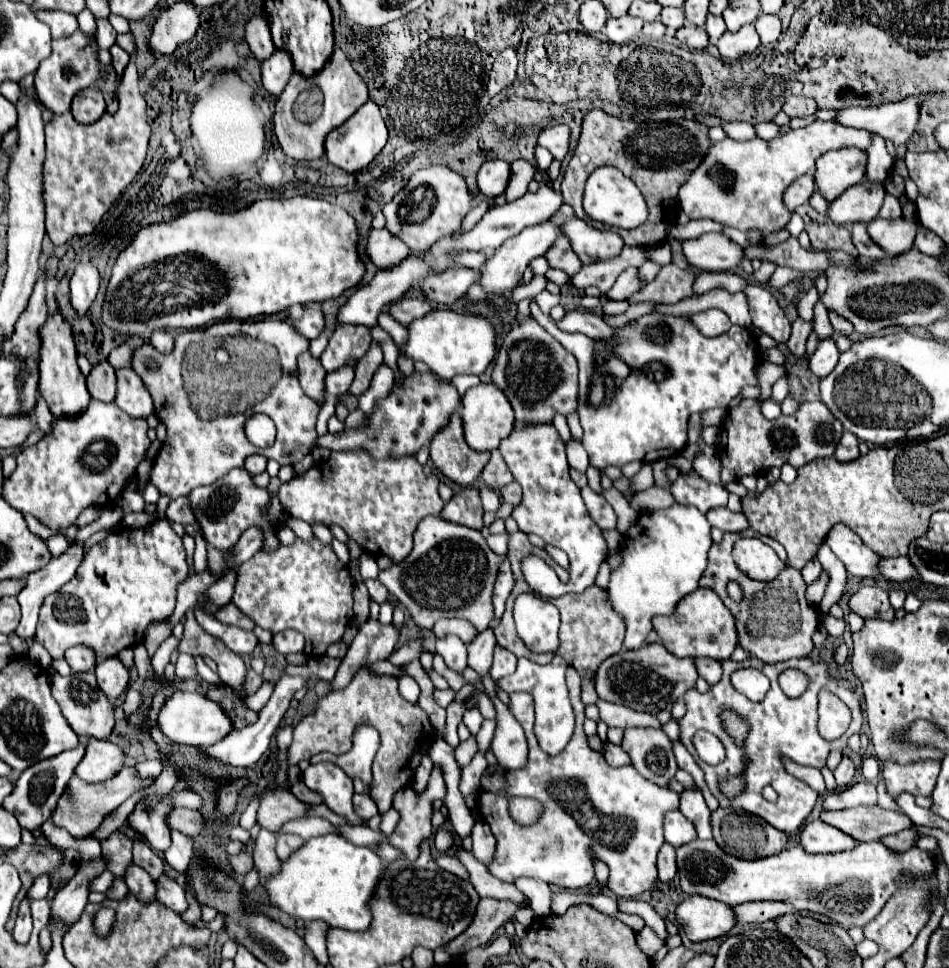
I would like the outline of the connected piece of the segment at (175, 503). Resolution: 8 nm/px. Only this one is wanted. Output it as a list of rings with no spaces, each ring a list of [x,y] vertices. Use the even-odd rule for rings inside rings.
[[[187,498],[171,500],[171,504],[167,506],[167,512],[165,512],[165,518],[171,520],[171,522],[179,522],[183,526],[195,524],[195,516],[193,516],[193,512],[189,508],[189,500]]]

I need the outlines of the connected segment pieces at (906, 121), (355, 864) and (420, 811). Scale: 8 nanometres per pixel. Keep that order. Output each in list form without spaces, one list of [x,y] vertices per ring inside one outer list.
[[[907,96],[899,102],[887,102],[881,106],[867,106],[867,108],[845,108],[839,110],[837,122],[853,128],[865,128],[875,132],[895,146],[895,162],[901,162],[907,152],[907,140],[915,132],[919,120],[921,98]]]
[[[327,834],[311,838],[287,860],[281,860],[281,870],[267,876],[263,888],[269,904],[277,906],[291,918],[303,922],[323,920],[331,928],[355,932],[369,928],[369,896],[373,896],[381,868],[385,868],[385,864],[371,848],[355,846],[343,836]]]
[[[437,766],[433,768],[433,774],[431,774],[431,778],[429,778],[429,784],[427,784],[427,788],[425,788],[421,794],[415,794],[413,788],[409,788],[409,786],[401,788],[401,790],[395,794],[395,798],[393,798],[393,808],[399,812],[399,824],[397,824],[395,832],[387,838],[387,842],[389,842],[393,848],[401,850],[401,854],[403,854],[405,858],[417,860],[417,856],[421,854],[421,844],[431,840],[431,836],[433,836],[433,828],[431,828],[433,802],[435,802],[437,798],[441,798],[441,796],[445,796],[445,784],[443,784],[443,780],[441,780],[441,772],[437,772]]]

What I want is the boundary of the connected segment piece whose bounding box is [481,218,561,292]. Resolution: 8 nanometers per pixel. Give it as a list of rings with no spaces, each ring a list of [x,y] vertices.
[[[553,218],[551,220],[545,220],[541,224],[535,224],[535,226],[529,226],[525,228],[521,234],[505,240],[501,244],[501,248],[485,262],[483,266],[483,276],[481,276],[481,286],[487,290],[487,292],[505,292],[505,288],[513,288],[523,272],[525,272],[525,266],[535,260],[537,256],[545,256],[549,252],[549,248],[555,244],[555,240],[561,236],[561,224],[555,222]]]

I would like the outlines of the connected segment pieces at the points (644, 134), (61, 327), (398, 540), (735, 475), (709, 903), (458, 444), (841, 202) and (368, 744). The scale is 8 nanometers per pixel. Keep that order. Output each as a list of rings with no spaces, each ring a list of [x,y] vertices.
[[[591,110],[583,118],[579,144],[565,170],[565,178],[561,184],[563,200],[573,206],[575,214],[581,220],[585,220],[583,192],[585,192],[585,182],[589,174],[599,166],[615,166],[637,184],[637,188],[641,190],[643,198],[649,204],[649,220],[641,228],[635,228],[635,230],[617,228],[617,232],[623,236],[625,244],[629,246],[663,244],[667,242],[667,228],[673,226],[673,222],[669,220],[673,220],[677,212],[679,188],[699,168],[709,148],[713,146],[707,132],[709,132],[709,126],[695,120],[637,124],[633,120],[621,120],[621,118],[609,116],[603,110]]]
[[[53,312],[47,316],[47,322],[39,328],[41,348],[39,348],[39,394],[49,404],[53,416],[77,416],[81,414],[91,396],[85,386],[85,376],[77,366],[77,350],[69,322],[61,316],[61,312]]]
[[[331,452],[329,460],[321,466],[310,468],[301,476],[293,476],[293,480],[281,484],[279,488],[279,502],[285,512],[293,518],[301,518],[307,524],[319,522],[327,528],[337,524],[341,526],[349,538],[353,538],[365,552],[383,554],[399,564],[409,556],[413,550],[413,534],[417,524],[425,516],[437,516],[443,510],[443,500],[437,494],[439,478],[429,470],[423,468],[415,458],[401,458],[401,460],[375,460],[365,452]]]
[[[743,398],[739,408],[729,410],[723,422],[719,440],[719,460],[721,460],[721,480],[733,482],[747,474],[759,474],[771,466],[783,466],[789,462],[799,468],[815,458],[833,456],[837,442],[843,434],[841,422],[825,408],[823,402],[803,402],[799,410],[791,416],[779,416],[777,420],[765,420],[759,412],[755,400]]]
[[[697,894],[687,896],[677,906],[675,916],[677,924],[685,930],[691,942],[703,942],[725,936],[737,924],[733,920],[733,910],[727,904]]]
[[[453,414],[451,422],[431,440],[433,464],[441,474],[461,486],[473,484],[481,476],[489,458],[491,452],[475,452],[467,446],[459,414]]]
[[[861,180],[859,184],[851,186],[829,204],[827,216],[837,226],[855,222],[869,224],[871,220],[877,218],[879,208],[883,204],[883,196],[885,196],[883,184],[869,184],[867,180]]]
[[[359,726],[355,730],[353,748],[347,754],[335,756],[322,752],[313,756],[310,763],[333,762],[339,768],[343,768],[343,772],[347,772],[349,778],[361,778],[363,784],[371,788],[371,762],[377,752],[377,746],[379,746],[379,732],[373,726]]]

